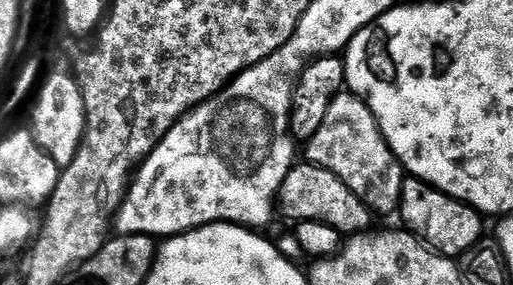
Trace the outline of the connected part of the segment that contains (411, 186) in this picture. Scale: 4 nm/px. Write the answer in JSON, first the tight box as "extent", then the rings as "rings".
{"extent":[401,178,484,256],"rings":[[[403,178],[401,207],[402,219],[407,223],[403,224],[423,243],[430,244],[441,255],[465,256],[466,251],[472,249],[472,245],[476,245],[479,239],[483,238],[482,222],[484,219],[479,212],[467,203],[462,203],[459,199],[444,194],[432,184],[425,183],[423,179]]]}

